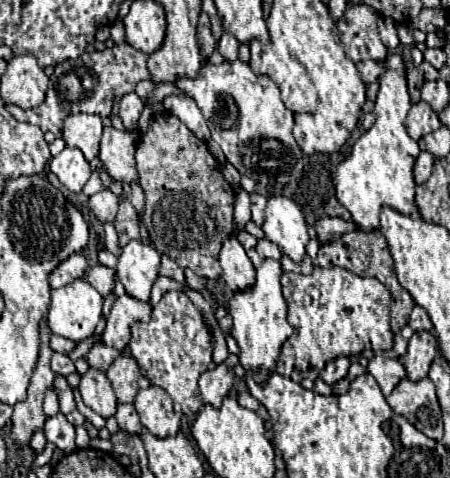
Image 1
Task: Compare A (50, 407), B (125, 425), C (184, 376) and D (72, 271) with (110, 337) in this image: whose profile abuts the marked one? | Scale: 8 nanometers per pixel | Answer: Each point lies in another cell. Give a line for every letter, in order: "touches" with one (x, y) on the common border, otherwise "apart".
A: apart
B: apart
C: touches (133, 323)
D: apart

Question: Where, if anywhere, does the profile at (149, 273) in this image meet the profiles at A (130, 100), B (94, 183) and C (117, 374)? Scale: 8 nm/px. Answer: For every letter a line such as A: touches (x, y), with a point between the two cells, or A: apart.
A: apart
B: apart
C: apart

